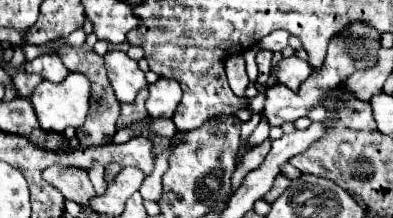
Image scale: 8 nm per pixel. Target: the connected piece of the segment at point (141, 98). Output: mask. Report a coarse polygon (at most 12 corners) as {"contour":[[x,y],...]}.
{"contour":[[148,89],[137,94],[137,102],[121,104],[117,128],[147,118]]}

